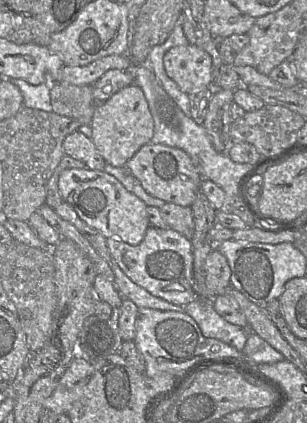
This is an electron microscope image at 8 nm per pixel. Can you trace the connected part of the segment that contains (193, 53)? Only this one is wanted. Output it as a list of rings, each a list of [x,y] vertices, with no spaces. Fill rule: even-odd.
[[[181,45],[170,48],[164,55],[167,75],[186,93],[196,93],[204,89],[214,92],[212,58],[195,45]]]

